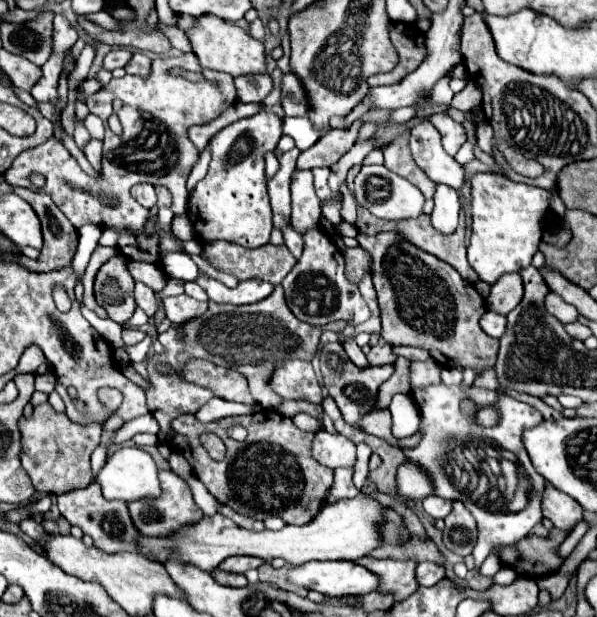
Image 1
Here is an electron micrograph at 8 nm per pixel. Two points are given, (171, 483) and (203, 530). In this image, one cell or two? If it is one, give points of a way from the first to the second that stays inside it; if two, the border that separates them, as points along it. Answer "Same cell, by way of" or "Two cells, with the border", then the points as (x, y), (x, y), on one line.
Two cells, with the border (143, 536), (173, 537), (176, 533), (180, 532), (180, 529), (183, 529), (185, 526), (188, 525), (196, 524), (198, 521), (201, 521), (205, 516)

